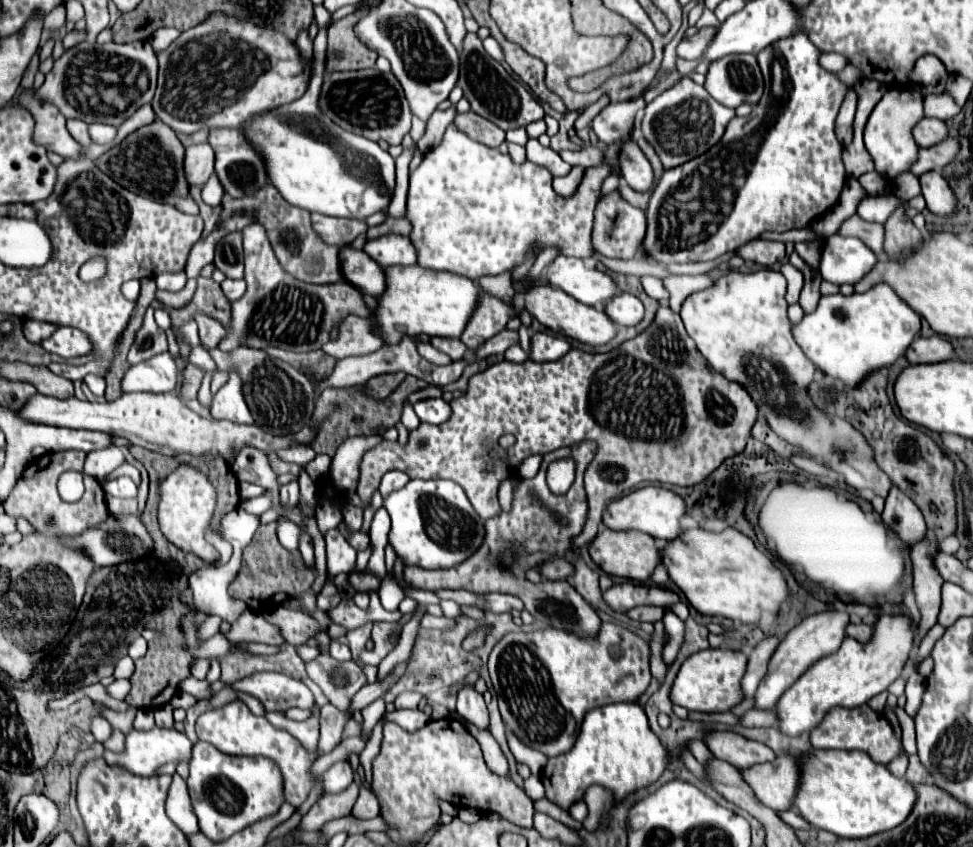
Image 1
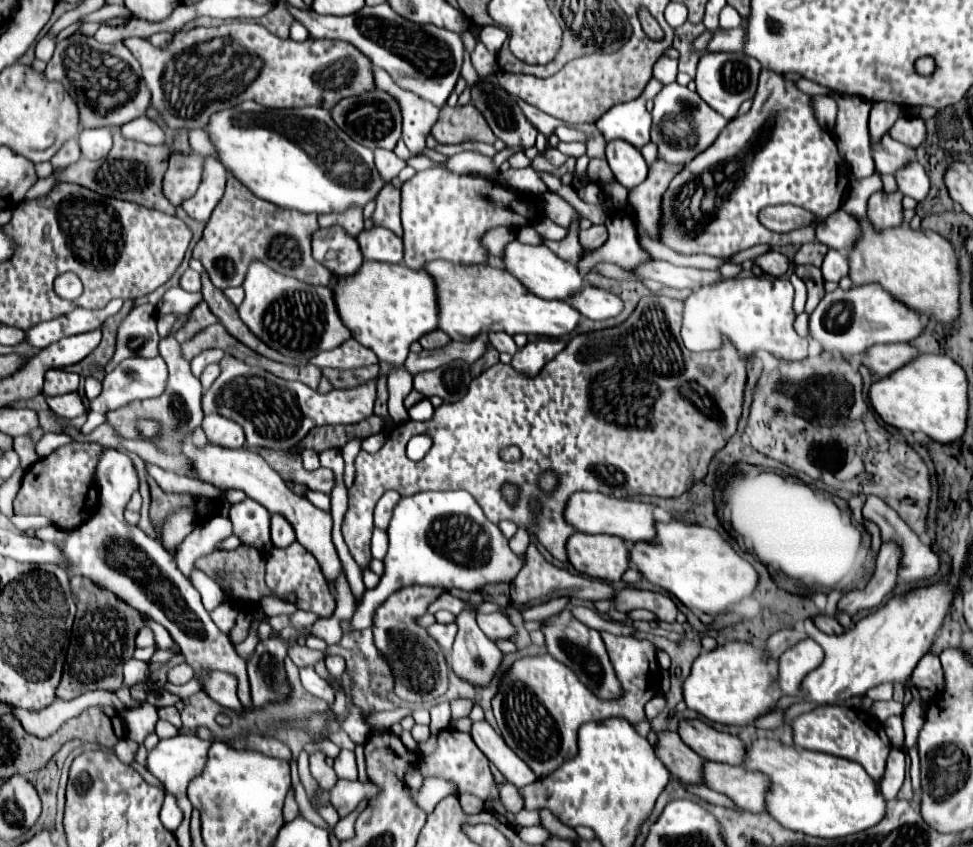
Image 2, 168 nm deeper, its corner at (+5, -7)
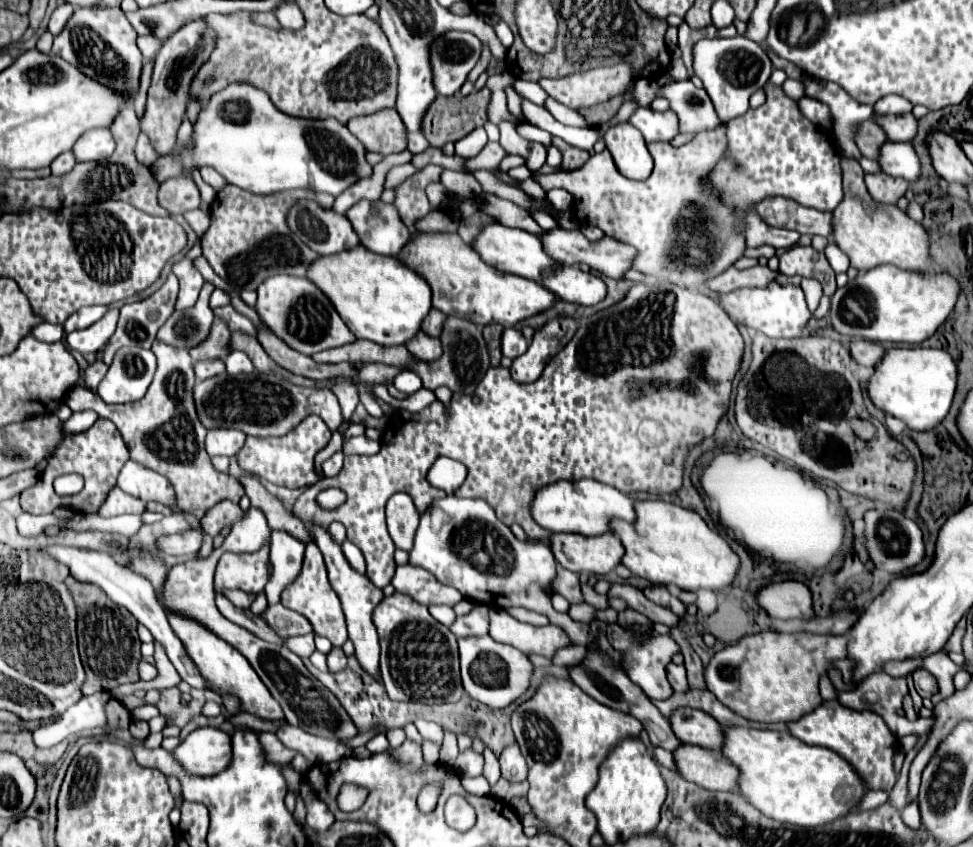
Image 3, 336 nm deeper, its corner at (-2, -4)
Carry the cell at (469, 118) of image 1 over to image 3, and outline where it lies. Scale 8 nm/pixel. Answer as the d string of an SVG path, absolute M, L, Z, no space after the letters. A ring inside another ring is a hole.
M482 88L478 92L472 92L470 96L464 98L456 98L456 96L438 96L432 106L428 108L426 116L424 116L424 136L430 142L430 146L434 148L442 148L446 142L456 142L464 136L468 136L472 130L484 126L488 122L488 104L490 104L490 88Z

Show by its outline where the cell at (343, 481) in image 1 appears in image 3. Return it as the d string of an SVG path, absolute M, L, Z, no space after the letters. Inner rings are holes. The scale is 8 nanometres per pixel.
M308 416L306 420L302 420L296 430L292 430L286 436L280 438L246 438L244 448L238 452L238 464L246 470L252 472L256 476L262 476L278 486L286 486L286 488L308 488L314 482L320 480L320 474L316 472L314 466L314 452L310 452L308 446L308 428L328 428L318 416Z

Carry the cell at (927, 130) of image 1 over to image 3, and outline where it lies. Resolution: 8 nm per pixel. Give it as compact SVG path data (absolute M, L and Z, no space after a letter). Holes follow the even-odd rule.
M912 112L902 116L880 116L876 122L880 122L892 142L912 142L918 134L918 120Z

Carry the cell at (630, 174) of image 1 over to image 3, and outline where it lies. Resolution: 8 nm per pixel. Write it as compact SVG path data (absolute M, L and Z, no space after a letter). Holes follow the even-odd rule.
M628 122L614 126L604 136L606 148L610 150L616 168L630 180L644 180L652 174L652 156L646 148L642 134Z

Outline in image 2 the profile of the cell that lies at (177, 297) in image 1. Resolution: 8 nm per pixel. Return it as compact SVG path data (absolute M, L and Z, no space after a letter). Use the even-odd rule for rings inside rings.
M203 301L201 305L197 305L197 309L193 309L193 319L185 323L185 327L181 327L177 333L175 333L175 339L179 343L185 343L189 341L193 335L197 335L199 331L203 331L205 327L213 325L213 323L219 323L219 319L209 311L207 303Z

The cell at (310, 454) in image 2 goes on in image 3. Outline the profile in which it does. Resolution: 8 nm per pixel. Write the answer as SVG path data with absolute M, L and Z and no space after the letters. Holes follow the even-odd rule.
M336 452L332 458L324 460L322 462L322 474L324 476L336 476L340 472L340 468L342 468L342 458L344 458L344 454Z

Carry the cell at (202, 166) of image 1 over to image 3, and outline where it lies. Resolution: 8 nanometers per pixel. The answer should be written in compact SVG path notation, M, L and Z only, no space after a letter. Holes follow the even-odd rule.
M182 174L182 176L162 182L158 190L158 202L170 214L184 214L188 210L198 208L200 192L194 178L190 174Z

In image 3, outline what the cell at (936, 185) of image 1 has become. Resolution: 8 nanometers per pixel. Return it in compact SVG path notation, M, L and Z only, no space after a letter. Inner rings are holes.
M886 142L880 150L880 166L888 176L904 178L908 182L916 182L922 174L920 158L908 142Z

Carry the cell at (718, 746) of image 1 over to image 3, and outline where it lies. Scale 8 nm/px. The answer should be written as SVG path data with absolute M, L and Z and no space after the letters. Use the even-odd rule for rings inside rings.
M680 708L670 716L674 734L684 742L708 750L722 750L724 746L724 728L702 710Z

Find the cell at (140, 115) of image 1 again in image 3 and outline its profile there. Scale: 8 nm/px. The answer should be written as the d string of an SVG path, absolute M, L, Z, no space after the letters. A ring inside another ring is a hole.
M140 132L140 138L138 138L138 144L136 144L136 156L140 158L140 162L144 164L154 164L156 162L156 158L160 158L160 154L156 154L156 150L154 150L154 146L152 146L152 142L150 142L150 138L144 134L144 132Z

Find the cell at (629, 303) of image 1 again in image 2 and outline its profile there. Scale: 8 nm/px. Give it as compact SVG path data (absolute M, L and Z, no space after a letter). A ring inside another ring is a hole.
M585 285L577 293L573 293L573 297L569 297L569 303L583 317L597 319L597 321L615 317L623 309L623 303L617 295L613 295L601 287L593 287L593 285Z

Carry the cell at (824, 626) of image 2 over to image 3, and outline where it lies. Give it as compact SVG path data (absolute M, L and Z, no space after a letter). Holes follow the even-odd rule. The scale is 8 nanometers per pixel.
M778 582L768 584L758 594L760 606L766 608L766 612L772 618L800 618L810 620L814 618L814 606L812 606L812 592L802 582Z

